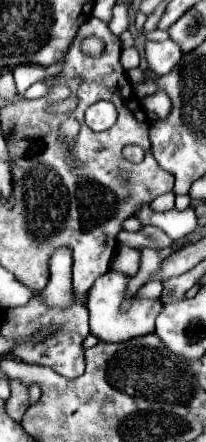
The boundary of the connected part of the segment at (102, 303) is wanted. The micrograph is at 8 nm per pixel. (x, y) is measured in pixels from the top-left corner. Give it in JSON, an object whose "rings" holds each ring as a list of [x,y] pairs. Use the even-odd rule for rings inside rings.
{"rings":[[[110,270],[106,272],[106,276],[100,276],[86,294],[86,308],[90,312],[90,332],[104,342],[124,342],[136,336],[152,334],[154,320],[162,312],[162,304],[158,300],[138,300],[138,298],[132,300],[126,312],[120,312],[120,306],[126,294],[126,284],[128,284],[128,276],[122,276],[120,272]]]}

